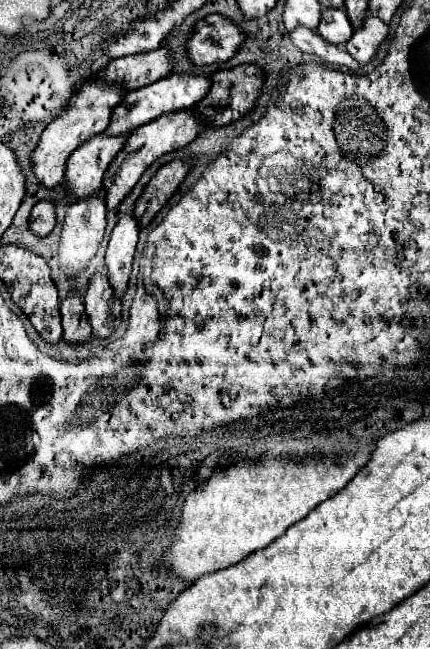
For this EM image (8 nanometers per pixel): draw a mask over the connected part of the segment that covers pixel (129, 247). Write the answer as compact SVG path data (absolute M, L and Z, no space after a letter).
M125 213L115 225L115 229L111 231L105 259L107 259L107 279L117 299L125 295L125 289L129 285L137 233L139 233L139 227L131 213Z

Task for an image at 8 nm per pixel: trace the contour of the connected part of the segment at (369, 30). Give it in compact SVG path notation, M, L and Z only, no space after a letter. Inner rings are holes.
M367 17L365 25L361 25L361 29L357 29L353 37L345 43L345 49L361 65L369 63L377 53L379 45L385 41L387 33L389 33L387 23L383 23L377 17Z

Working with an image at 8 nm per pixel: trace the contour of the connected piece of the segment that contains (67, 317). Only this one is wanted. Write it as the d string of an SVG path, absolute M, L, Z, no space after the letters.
M73 293L61 301L61 323L65 343L85 343L91 339L91 325L87 321L83 299Z

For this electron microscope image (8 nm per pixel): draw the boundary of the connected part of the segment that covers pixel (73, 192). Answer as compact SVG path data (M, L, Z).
M103 133L85 141L81 149L77 149L67 161L63 181L67 197L79 201L95 195L101 189L105 169L109 167L123 143L125 135L107 137Z

